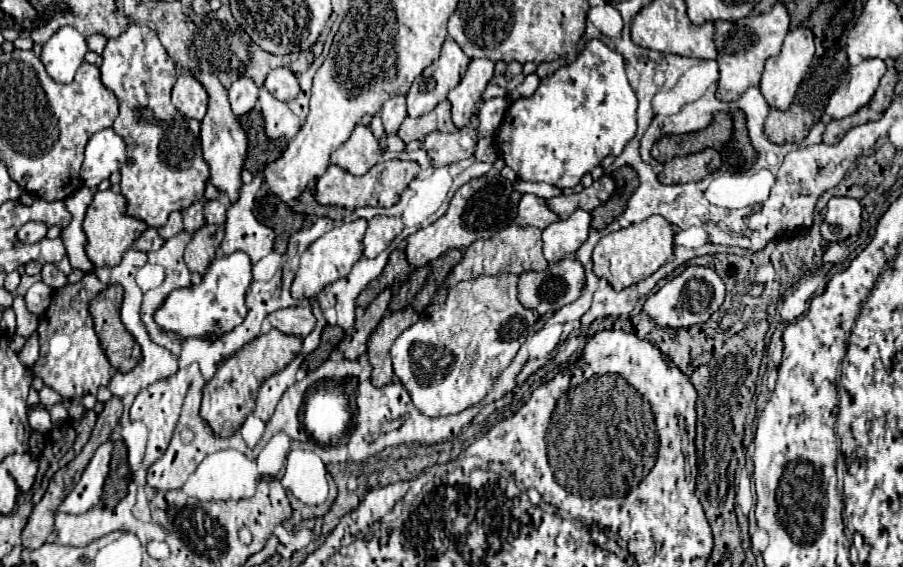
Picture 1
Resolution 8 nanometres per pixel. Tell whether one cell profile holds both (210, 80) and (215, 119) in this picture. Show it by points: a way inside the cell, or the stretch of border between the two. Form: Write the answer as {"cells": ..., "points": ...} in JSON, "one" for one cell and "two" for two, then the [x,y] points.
{"cells":"one","points":[[220,100]]}

